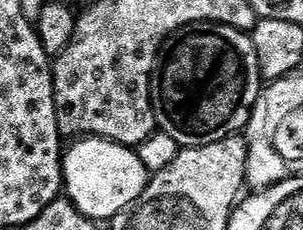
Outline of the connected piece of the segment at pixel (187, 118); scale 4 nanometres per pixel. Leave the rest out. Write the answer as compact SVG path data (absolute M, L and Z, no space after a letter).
M193 23L176 31L157 55L157 65L149 85L160 134L171 137L178 148L202 147L244 132L249 125L253 106L263 90L259 57L252 38L226 23Z

